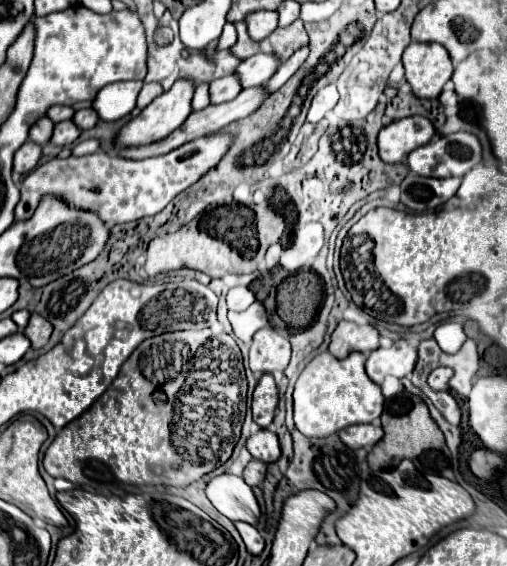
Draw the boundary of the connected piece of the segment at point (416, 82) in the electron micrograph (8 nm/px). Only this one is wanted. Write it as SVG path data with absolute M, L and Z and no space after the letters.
M410 44L404 50L402 64L406 68L406 80L408 80L408 84L412 86L412 92L418 98L438 98L442 88L444 88L444 84L450 80L452 70L454 70L452 66L440 66L440 52L436 52L436 48L414 46L414 44Z

